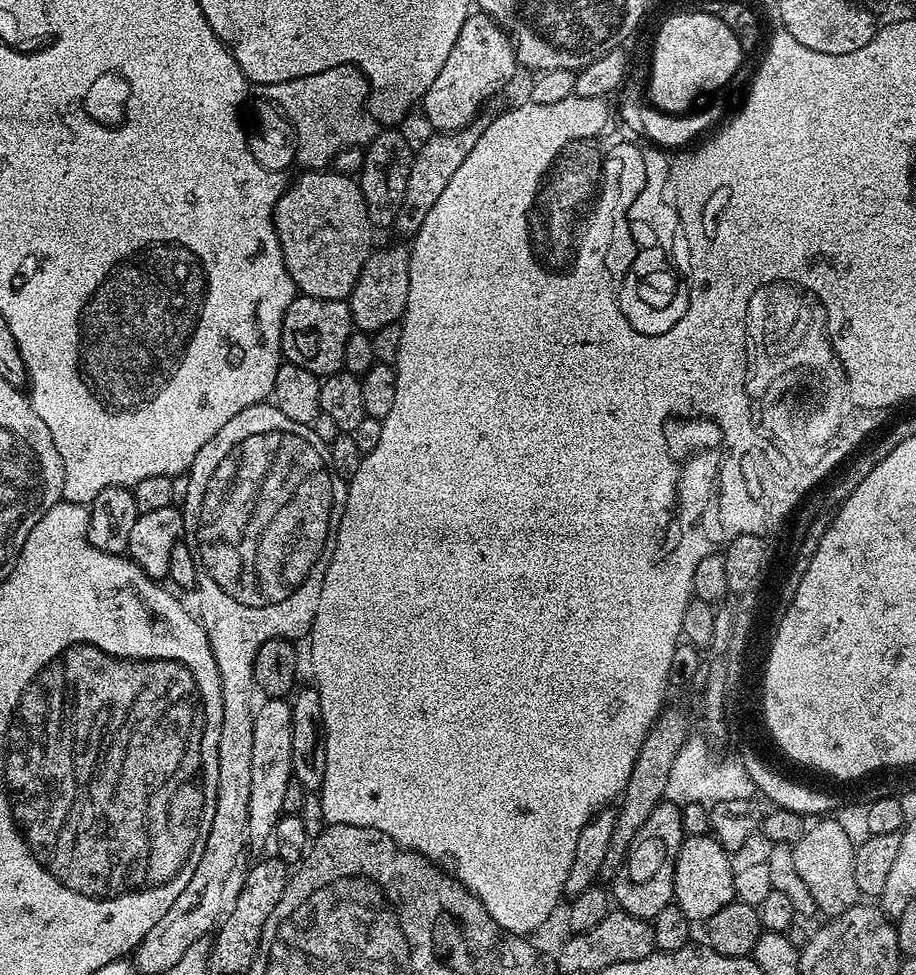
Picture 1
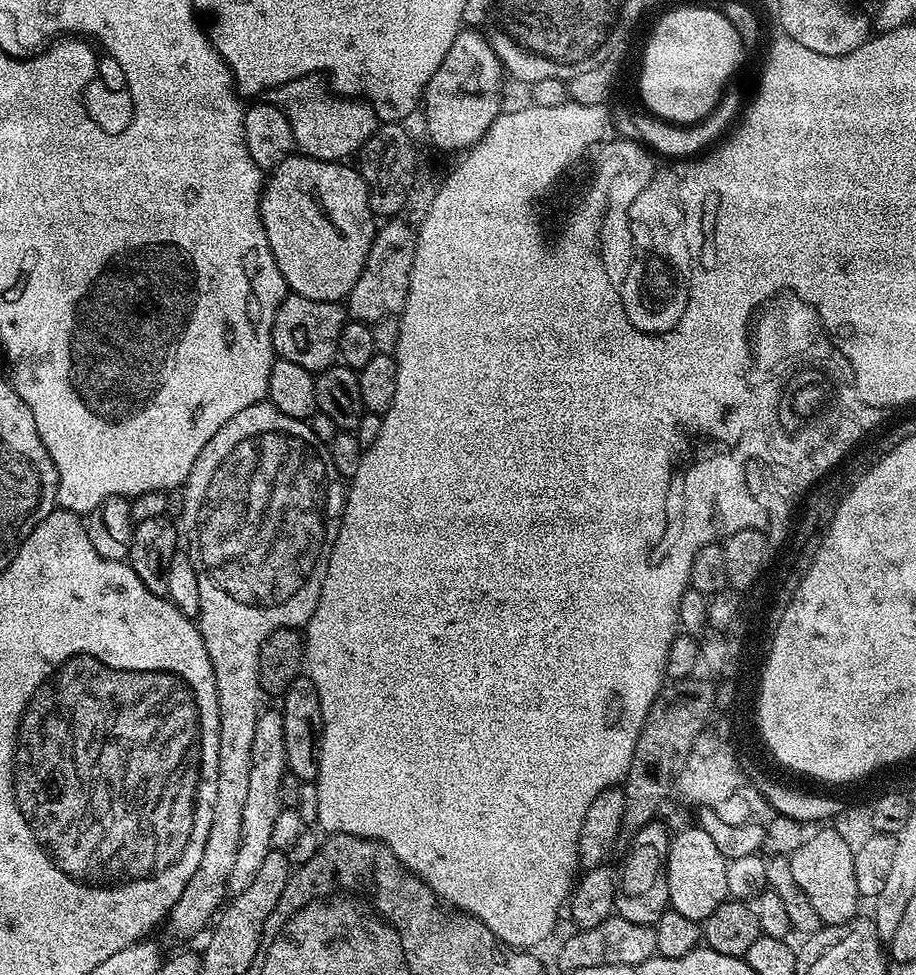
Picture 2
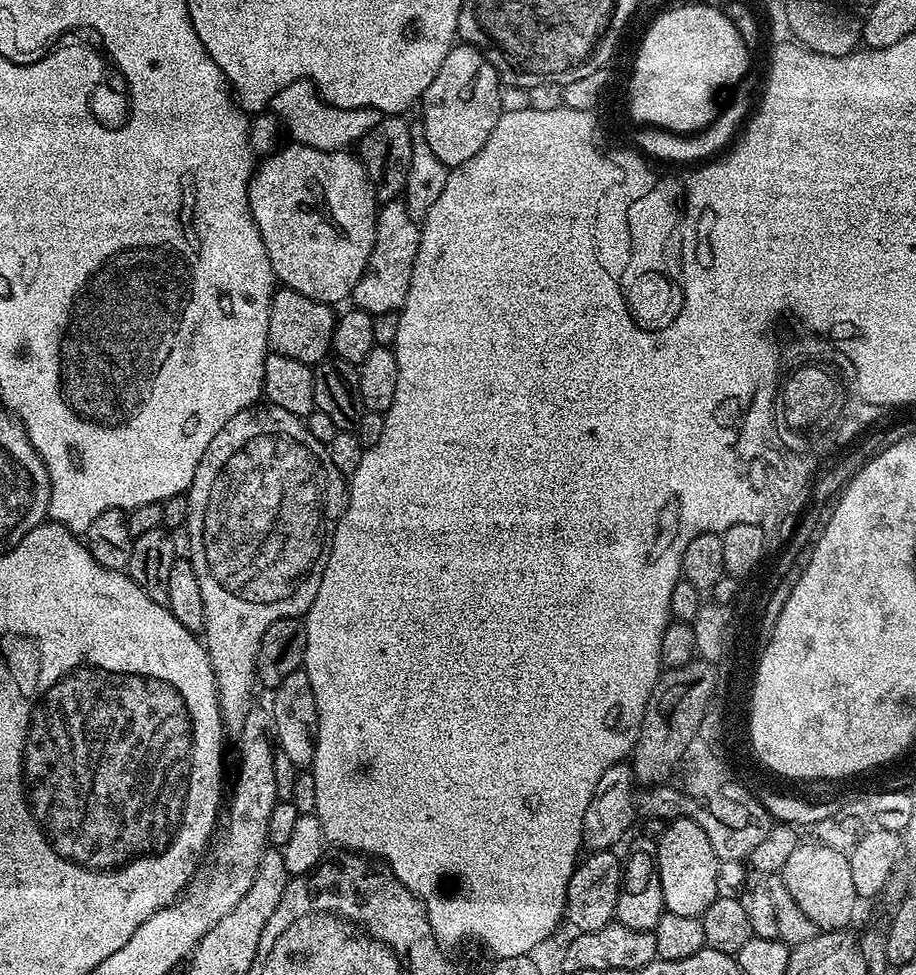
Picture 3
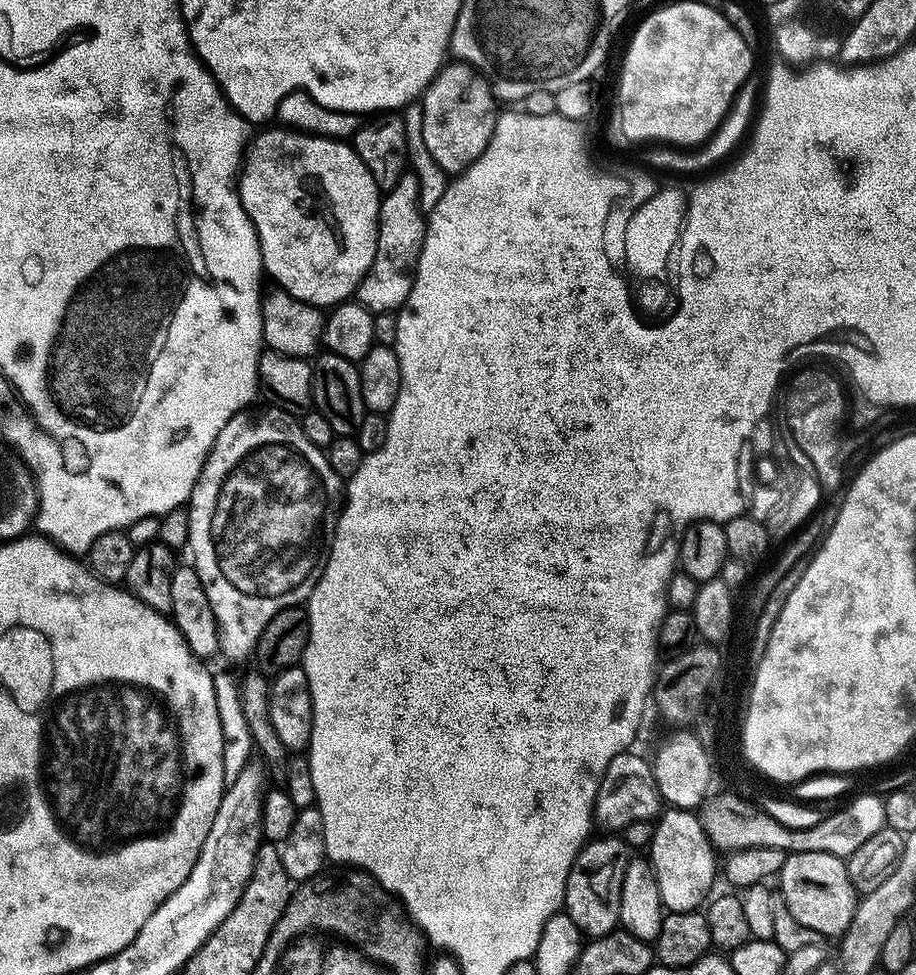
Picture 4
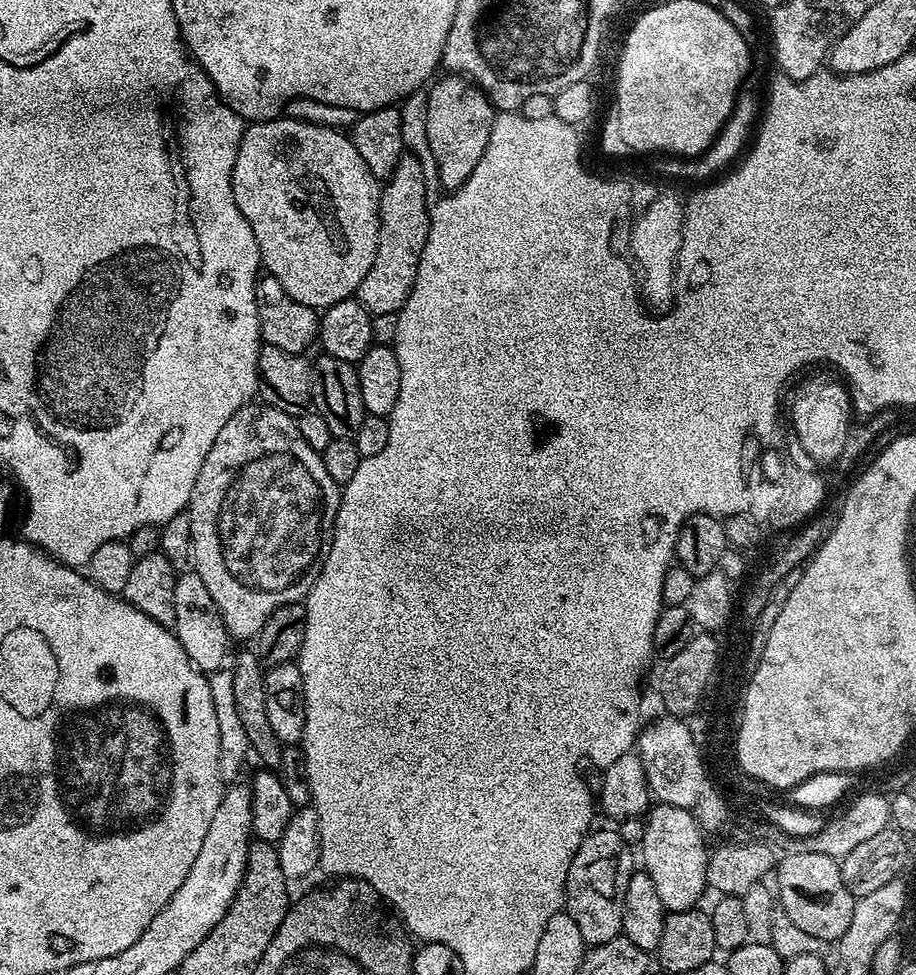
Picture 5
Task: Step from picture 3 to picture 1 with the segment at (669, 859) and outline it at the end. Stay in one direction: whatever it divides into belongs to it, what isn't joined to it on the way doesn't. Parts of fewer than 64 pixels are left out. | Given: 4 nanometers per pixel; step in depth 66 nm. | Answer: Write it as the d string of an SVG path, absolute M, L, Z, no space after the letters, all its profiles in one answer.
M689 835L678 850L678 862L674 866L674 890L672 891L675 904L680 907L682 914L693 922L706 922L722 906L737 899L735 894L734 860L730 852L720 844L715 835Z

